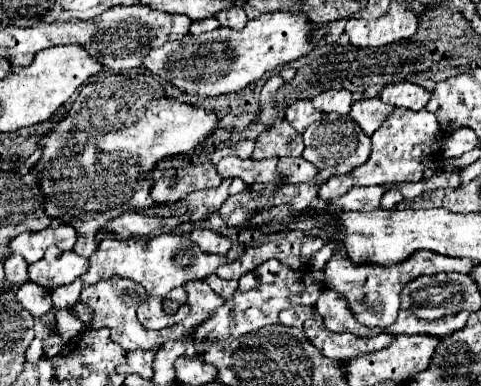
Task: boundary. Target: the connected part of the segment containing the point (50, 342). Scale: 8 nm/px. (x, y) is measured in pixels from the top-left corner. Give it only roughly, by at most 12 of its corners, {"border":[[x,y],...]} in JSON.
{"border":[[55,333],[45,341],[43,355],[59,355],[65,341]]}

